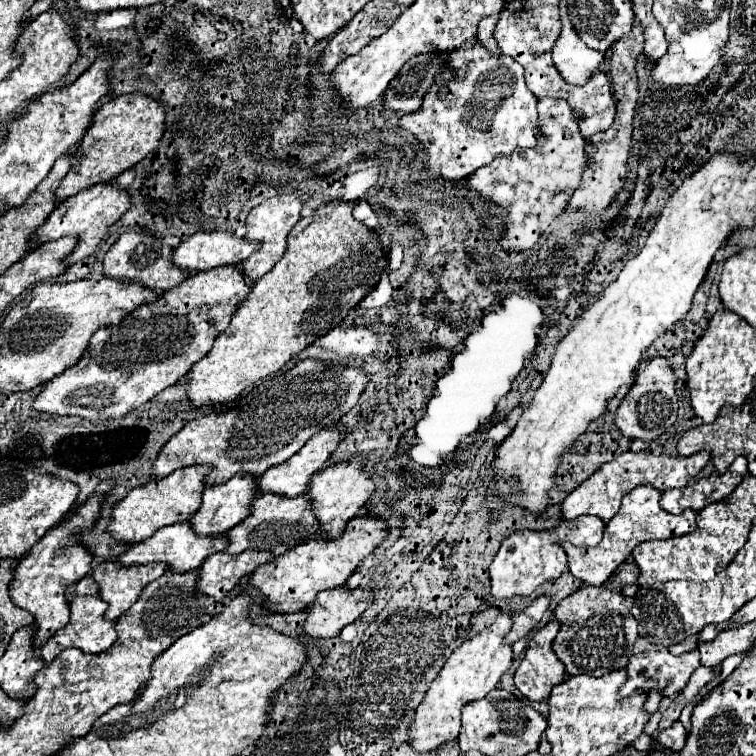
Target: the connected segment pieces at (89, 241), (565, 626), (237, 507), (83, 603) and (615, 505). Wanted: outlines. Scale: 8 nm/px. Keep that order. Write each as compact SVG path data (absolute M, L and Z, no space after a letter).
M97 184L93 188L87 188L87 190L71 196L71 198L67 198L63 204L59 204L51 212L51 216L45 220L45 224L41 224L35 230L35 234L31 238L31 244L41 246L45 242L53 242L53 240L65 238L65 236L77 238L77 246L63 258L65 266L71 266L77 260L83 260L83 258L87 258L89 254L95 252L95 248L103 240L107 228L121 218L121 214L129 208L129 204L131 204L129 194L123 188L117 188L113 184Z
M613 576L605 586L583 586L557 604L555 618L561 630L553 640L553 650L565 664L569 676L605 676L613 670L627 668L637 640L637 622L629 612L633 598L621 594L623 586L625 584Z
M235 474L231 480L219 486L209 486L203 490L203 500L197 510L197 514L189 516L189 524L193 526L195 534L199 536L213 536L213 534L225 534L225 530L239 524L251 508L253 498L257 496L257 484L251 474Z
M77 596L77 598L73 598L69 622L61 630L57 630L41 646L43 660L51 662L59 652L63 652L67 648L73 648L73 646L81 648L83 652L89 652L89 654L99 654L99 652L105 652L109 646L113 646L113 642L117 638L117 634L115 634L115 622L103 618L105 610L107 610L107 606L105 606L105 602L99 596Z
M627 450L621 456L617 456L611 462L605 462L603 466L599 466L599 470L595 470L581 486L577 486L561 504L563 510L563 518L573 520L581 514L593 514L603 518L605 522L609 522L609 518L613 518L621 506L621 498L625 494L629 494L637 484L651 484L659 490L669 490L669 488L683 488L687 486L701 470L703 466L709 462L711 454L701 450L697 454L691 456L667 456L667 454L659 454L655 456L653 452L633 452Z

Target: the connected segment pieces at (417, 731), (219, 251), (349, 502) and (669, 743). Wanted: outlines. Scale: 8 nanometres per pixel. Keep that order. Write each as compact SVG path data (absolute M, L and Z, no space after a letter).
M501 612L491 626L487 626L477 636L465 640L445 662L437 678L431 682L423 702L415 710L415 722L411 724L409 738L411 746L419 752L429 752L445 744L447 740L455 740L461 728L461 708L465 702L479 700L489 694L499 678L509 670L513 662L513 648L505 644L505 634L509 632L513 622L511 612Z
M199 232L173 250L171 262L181 270L203 272L217 266L235 266L257 248L259 242L249 242L229 232Z
M351 460L347 464L337 464L317 472L305 496L309 496L309 500L313 502L313 514L317 514L319 534L325 534L327 538L335 538L337 534L341 534L345 530L345 524L357 514L357 510L365 506L373 488L375 484L369 482L369 478L363 474L359 460Z
M677 720L671 728L665 728L665 730L659 730L659 736L657 740L667 746L667 748L675 748L677 752L685 746L685 738L687 738L687 732L683 728L683 724Z

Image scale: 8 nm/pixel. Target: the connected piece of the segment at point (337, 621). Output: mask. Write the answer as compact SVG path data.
M333 588L319 592L307 612L303 630L313 638L335 638L339 632L355 622L373 602L373 592L363 588Z

